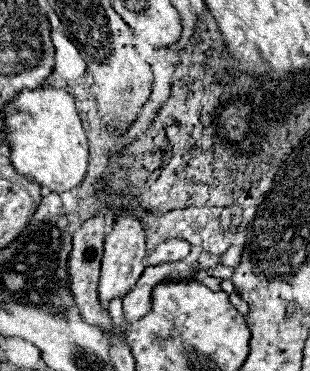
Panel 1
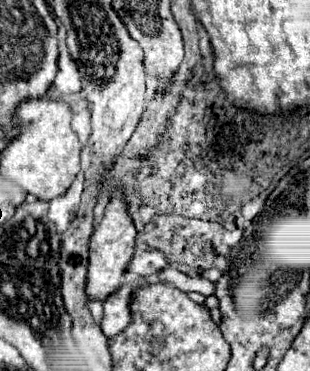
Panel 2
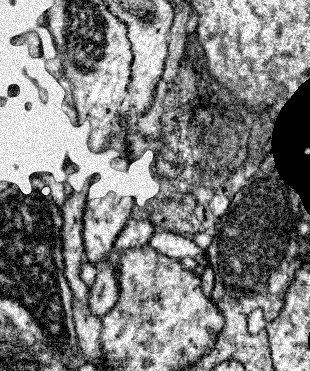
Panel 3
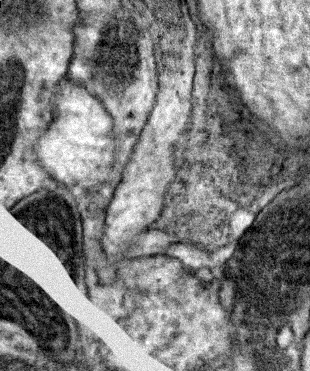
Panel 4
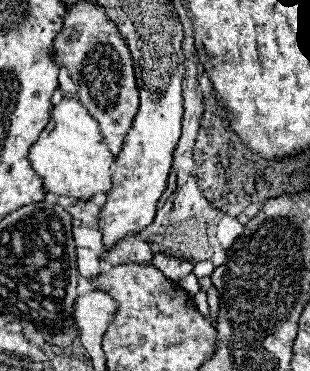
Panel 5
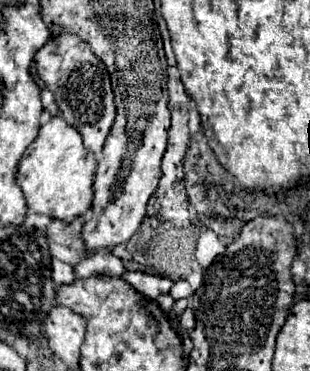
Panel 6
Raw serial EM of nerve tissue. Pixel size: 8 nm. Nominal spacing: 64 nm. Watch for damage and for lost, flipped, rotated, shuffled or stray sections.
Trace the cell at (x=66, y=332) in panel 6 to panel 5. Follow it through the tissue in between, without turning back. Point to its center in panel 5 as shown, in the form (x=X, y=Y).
(x=93, y=311)

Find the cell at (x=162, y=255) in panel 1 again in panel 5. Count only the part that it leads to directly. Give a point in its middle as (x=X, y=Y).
(x=132, y=250)

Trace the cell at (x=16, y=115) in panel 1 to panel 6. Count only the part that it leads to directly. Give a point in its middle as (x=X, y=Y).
(x=53, y=168)

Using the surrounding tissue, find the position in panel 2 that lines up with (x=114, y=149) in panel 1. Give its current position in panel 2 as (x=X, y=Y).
(x=108, y=154)

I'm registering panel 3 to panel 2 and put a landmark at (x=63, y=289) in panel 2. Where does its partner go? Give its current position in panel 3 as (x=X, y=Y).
(x=60, y=262)

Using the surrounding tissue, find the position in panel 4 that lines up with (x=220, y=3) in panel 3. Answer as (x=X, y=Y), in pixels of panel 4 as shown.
(x=243, y=22)

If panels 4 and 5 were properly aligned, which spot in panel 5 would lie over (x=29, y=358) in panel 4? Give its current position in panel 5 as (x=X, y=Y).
(x=36, y=354)

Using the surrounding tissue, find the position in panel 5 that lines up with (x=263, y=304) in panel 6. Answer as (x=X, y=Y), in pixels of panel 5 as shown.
(x=285, y=287)

